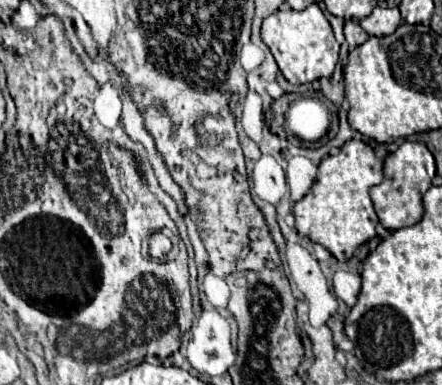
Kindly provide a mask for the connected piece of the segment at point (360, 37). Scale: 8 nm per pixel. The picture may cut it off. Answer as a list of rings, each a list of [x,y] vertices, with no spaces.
[[[345,21],[345,39],[350,49],[354,49],[357,45],[365,43],[369,39],[369,35],[363,31],[363,27],[355,21]]]

